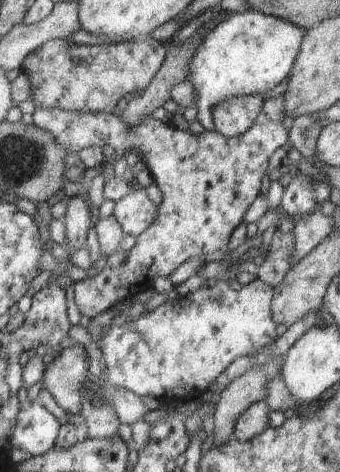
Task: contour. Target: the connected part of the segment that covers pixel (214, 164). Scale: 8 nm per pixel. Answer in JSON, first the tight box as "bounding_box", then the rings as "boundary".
{"bounding_box":[32,95,287,318],"boundary":[[[283,95],[266,100],[261,104],[257,117],[248,130],[232,138],[226,138],[216,130],[205,131],[198,136],[190,132],[180,132],[175,126],[167,125],[160,119],[154,119],[148,115],[136,126],[129,125],[120,113],[105,112],[78,112],[66,109],[36,109],[32,114],[33,122],[37,127],[50,131],[62,148],[75,154],[80,154],[91,146],[110,146],[115,150],[115,157],[122,156],[126,152],[136,153],[146,163],[150,170],[154,184],[162,192],[162,200],[158,205],[157,220],[139,237],[131,248],[127,259],[117,267],[104,268],[100,273],[90,272],[77,285],[77,300],[80,313],[94,318],[102,312],[106,312],[118,304],[118,302],[130,300],[132,294],[144,292],[153,288],[154,279],[158,276],[168,276],[174,272],[184,260],[190,256],[210,254],[216,250],[228,253],[227,244],[230,234],[240,222],[252,201],[259,195],[260,179],[266,172],[268,157],[280,148],[287,140],[287,132],[280,124],[283,114]]]}

